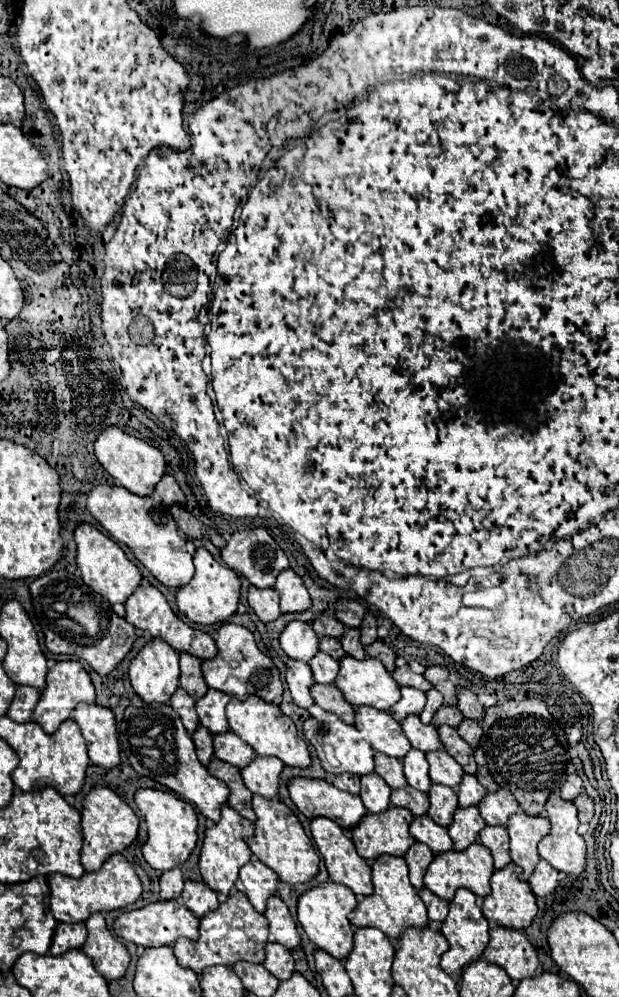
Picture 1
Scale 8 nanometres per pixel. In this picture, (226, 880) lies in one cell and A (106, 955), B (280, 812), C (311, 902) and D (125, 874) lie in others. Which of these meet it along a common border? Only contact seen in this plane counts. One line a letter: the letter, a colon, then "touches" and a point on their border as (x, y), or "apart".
A: apart
B: touches (248, 839)
C: apart
D: apart

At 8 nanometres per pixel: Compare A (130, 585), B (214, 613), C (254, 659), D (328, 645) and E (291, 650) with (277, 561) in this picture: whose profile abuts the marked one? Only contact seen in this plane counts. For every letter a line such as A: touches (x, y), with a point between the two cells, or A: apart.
A: apart
B: touches (233, 569)
C: apart
D: apart
E: apart

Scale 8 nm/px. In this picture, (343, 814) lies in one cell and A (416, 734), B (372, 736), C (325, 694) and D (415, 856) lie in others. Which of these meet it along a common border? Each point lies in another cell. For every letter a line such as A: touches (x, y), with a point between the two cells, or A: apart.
A: apart
B: apart
C: apart
D: apart

